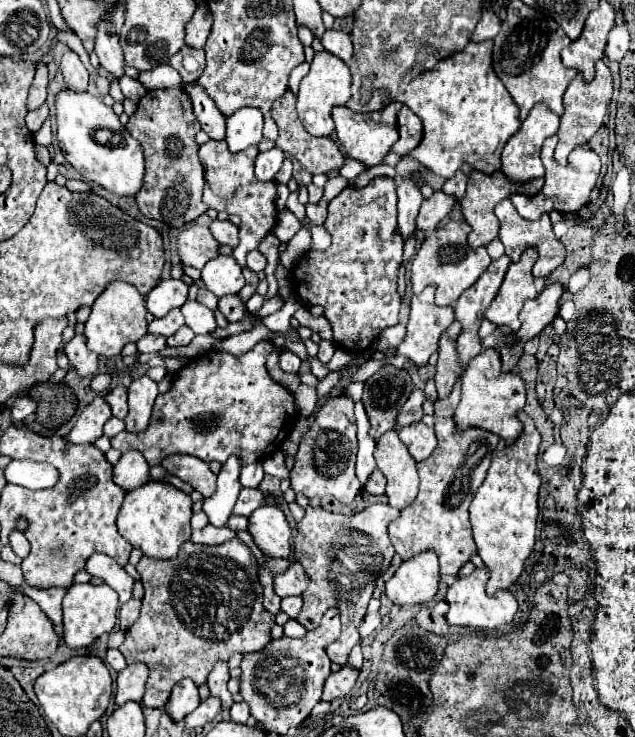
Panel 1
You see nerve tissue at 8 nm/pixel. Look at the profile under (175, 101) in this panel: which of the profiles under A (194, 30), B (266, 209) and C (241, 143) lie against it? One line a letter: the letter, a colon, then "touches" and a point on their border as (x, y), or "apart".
A: apart
B: touches (203, 178)
C: apart

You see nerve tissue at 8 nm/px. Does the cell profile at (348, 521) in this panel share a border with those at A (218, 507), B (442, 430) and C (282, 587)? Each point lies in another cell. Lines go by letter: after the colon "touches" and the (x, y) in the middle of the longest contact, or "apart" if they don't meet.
A: apart
B: touches (388, 532)
C: touches (305, 573)

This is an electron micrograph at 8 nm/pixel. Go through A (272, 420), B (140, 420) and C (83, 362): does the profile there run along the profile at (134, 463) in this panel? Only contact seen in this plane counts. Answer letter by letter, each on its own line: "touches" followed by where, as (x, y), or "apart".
A: touches (140, 453)
B: apart
C: apart

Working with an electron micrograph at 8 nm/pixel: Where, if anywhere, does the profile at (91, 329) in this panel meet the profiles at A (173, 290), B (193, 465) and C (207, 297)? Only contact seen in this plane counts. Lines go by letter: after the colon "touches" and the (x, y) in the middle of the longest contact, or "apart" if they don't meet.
A: touches (144, 303)
B: apart
C: apart

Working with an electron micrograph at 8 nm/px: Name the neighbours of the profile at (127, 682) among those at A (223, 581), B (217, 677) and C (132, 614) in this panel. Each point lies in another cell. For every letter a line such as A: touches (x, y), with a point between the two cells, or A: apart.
A: touches (147, 677)
B: apart
C: apart

